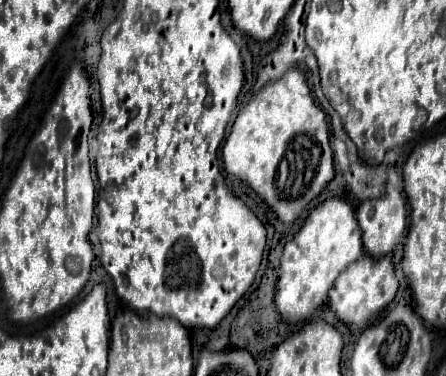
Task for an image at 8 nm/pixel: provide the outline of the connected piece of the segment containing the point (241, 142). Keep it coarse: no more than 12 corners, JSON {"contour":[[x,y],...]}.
{"contour":[[296,67],[222,147],[284,223],[334,177],[326,115]]}

